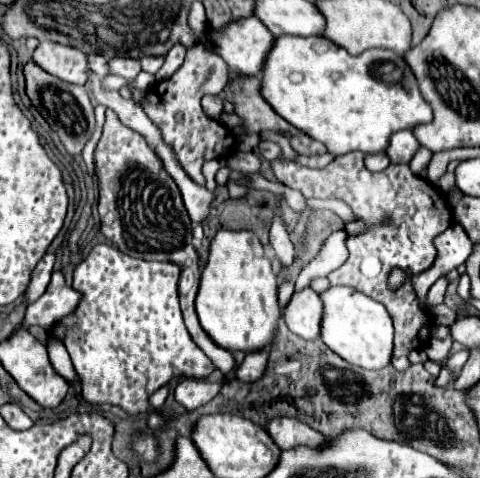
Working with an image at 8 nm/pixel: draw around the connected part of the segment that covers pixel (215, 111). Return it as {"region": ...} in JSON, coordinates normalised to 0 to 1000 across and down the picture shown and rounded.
{"region":[[[429,199],[421,207],[421,224],[425,224],[429,241],[438,241],[442,249],[454,249],[458,236],[463,236],[463,207],[454,199],[446,199],[446,203],[442,199]]]}

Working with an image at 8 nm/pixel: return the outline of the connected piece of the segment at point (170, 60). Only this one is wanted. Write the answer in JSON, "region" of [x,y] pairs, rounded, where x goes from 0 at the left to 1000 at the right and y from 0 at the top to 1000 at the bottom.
{"region":[[[363,90],[363,98],[358,98],[358,103],[350,107],[350,115],[346,115],[346,132],[342,132],[338,144],[325,153],[325,165],[338,169],[338,165],[358,161],[358,153],[379,136],[383,115],[388,115],[388,98],[375,94],[375,90]]]}

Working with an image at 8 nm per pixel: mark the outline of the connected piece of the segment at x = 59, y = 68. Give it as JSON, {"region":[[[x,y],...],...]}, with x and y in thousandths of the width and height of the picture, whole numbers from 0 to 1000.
{"region":[[[92,86],[92,128],[100,128],[104,157],[117,157],[121,165],[133,165],[138,174],[179,178],[183,128],[167,103]]]}

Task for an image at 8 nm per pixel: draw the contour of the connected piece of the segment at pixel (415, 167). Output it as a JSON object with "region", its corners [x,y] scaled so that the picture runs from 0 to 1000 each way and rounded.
{"region":[[[875,308],[867,328],[863,328],[863,337],[854,341],[854,354],[871,366],[871,362],[879,362],[896,345],[896,333],[900,333],[900,316],[888,312],[888,308]]]}

